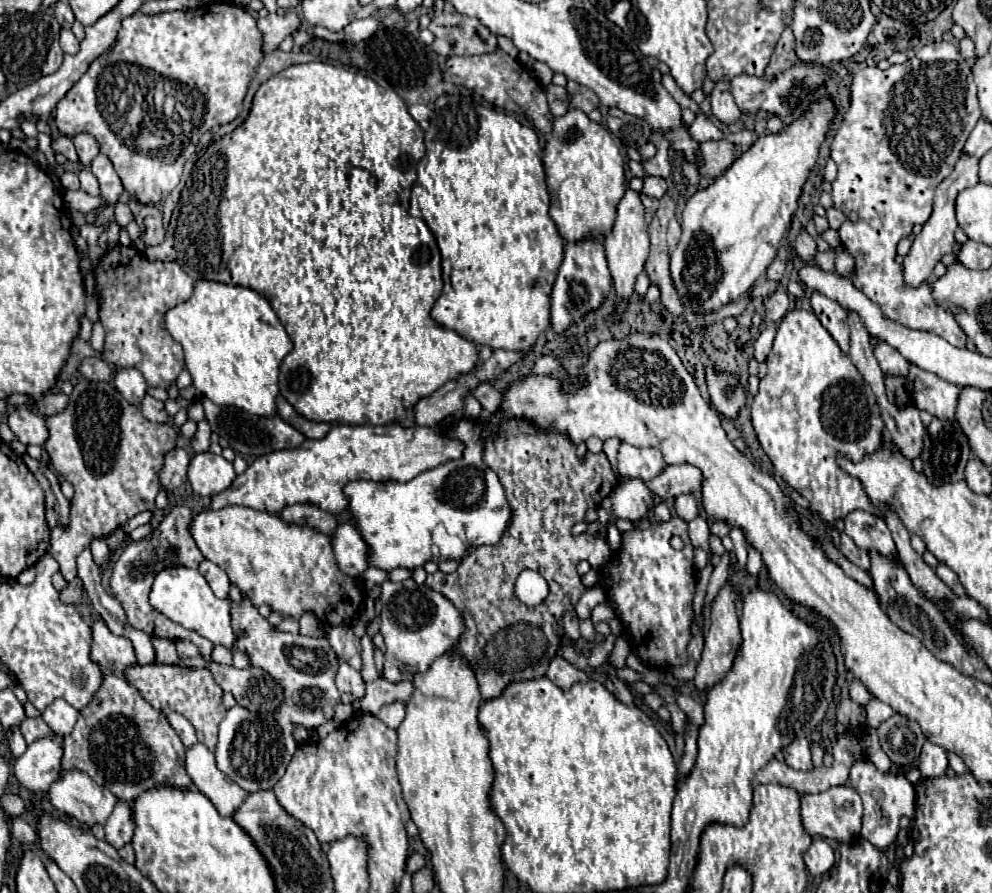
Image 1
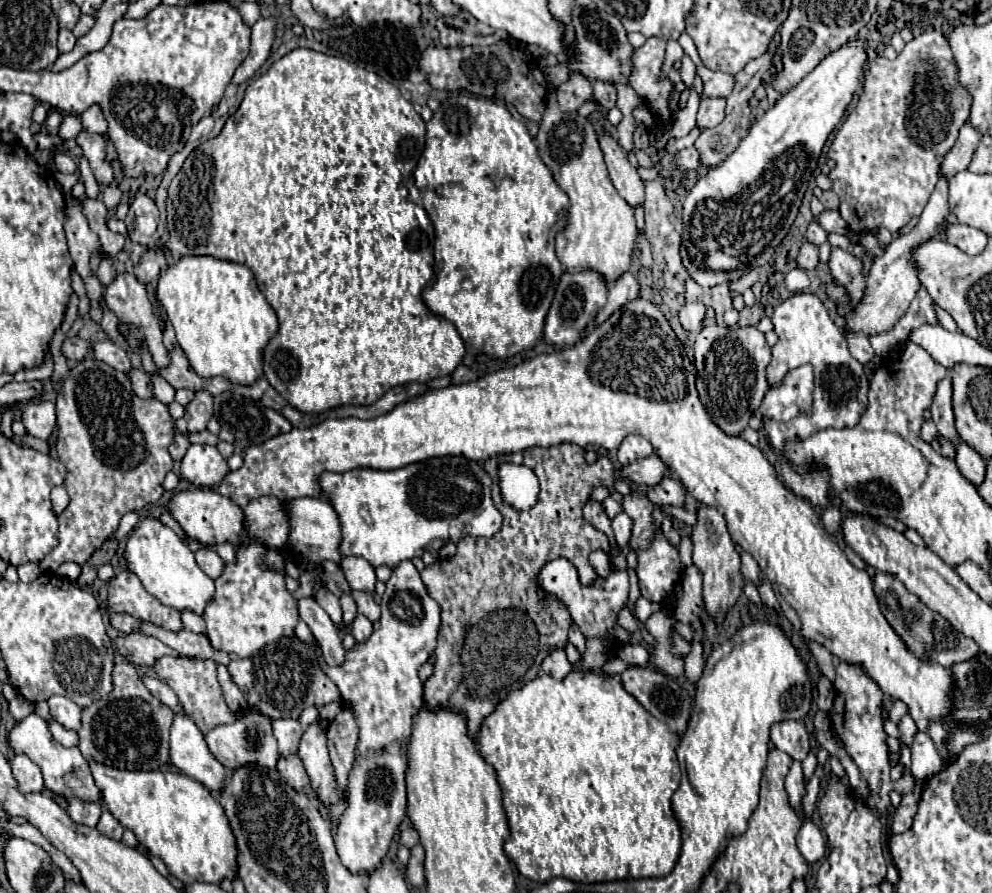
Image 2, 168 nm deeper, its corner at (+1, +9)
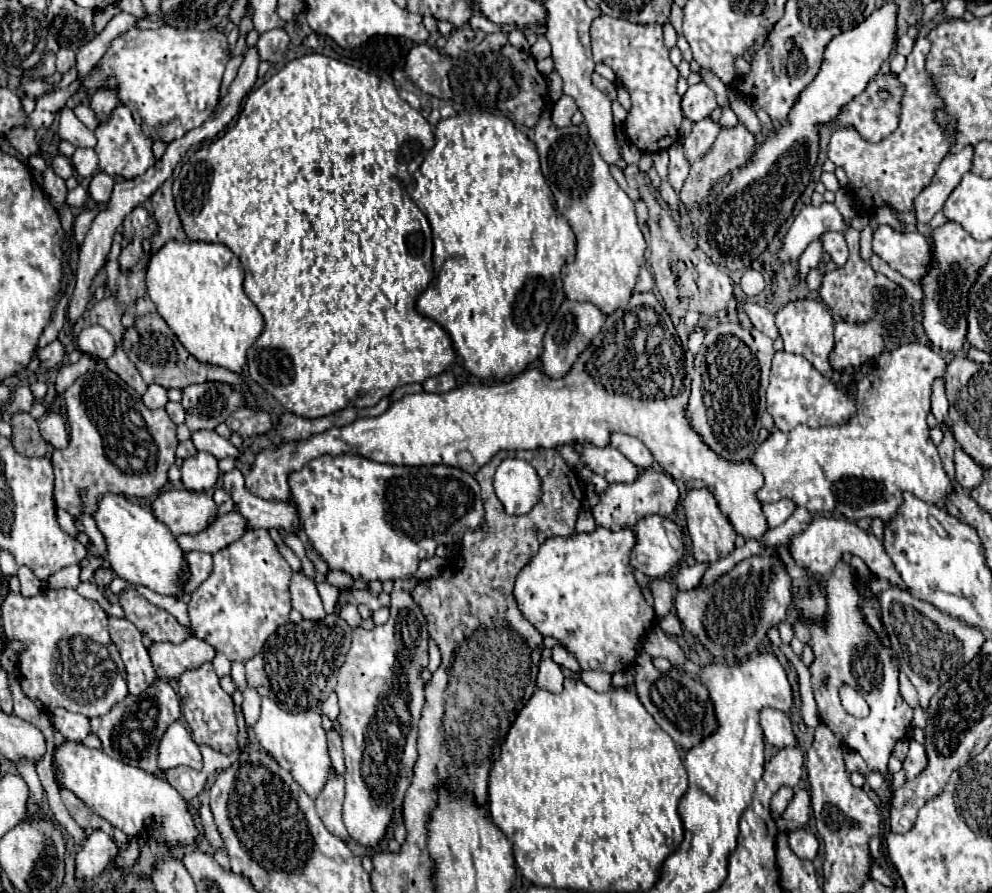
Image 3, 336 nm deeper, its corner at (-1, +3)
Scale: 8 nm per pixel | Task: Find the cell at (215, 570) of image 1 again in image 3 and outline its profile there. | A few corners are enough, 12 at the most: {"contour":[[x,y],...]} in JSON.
{"contour":[[209,553],[185,555],[189,579],[185,593],[193,593],[213,571]]}

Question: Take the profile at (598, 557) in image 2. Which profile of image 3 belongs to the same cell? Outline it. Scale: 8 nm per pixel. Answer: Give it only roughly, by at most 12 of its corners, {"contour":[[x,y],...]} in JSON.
{"contour":[[645,469],[633,483],[611,483],[591,509],[617,531],[679,501],[673,477]]}

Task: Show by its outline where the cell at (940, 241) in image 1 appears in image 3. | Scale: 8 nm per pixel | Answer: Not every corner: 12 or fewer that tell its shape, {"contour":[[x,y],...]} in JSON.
{"contour":[[839,321],[829,365],[859,369],[883,351],[887,329]]}

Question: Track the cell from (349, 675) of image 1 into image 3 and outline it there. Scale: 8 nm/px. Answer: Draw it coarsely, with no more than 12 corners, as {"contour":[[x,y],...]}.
{"contour":[[293,571],[291,607],[303,619],[325,617],[317,587]]}

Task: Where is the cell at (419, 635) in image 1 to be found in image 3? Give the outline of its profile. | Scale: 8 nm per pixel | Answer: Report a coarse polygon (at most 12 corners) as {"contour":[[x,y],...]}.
{"contour":[[407,591],[339,671],[349,837],[413,779],[427,623]]}

